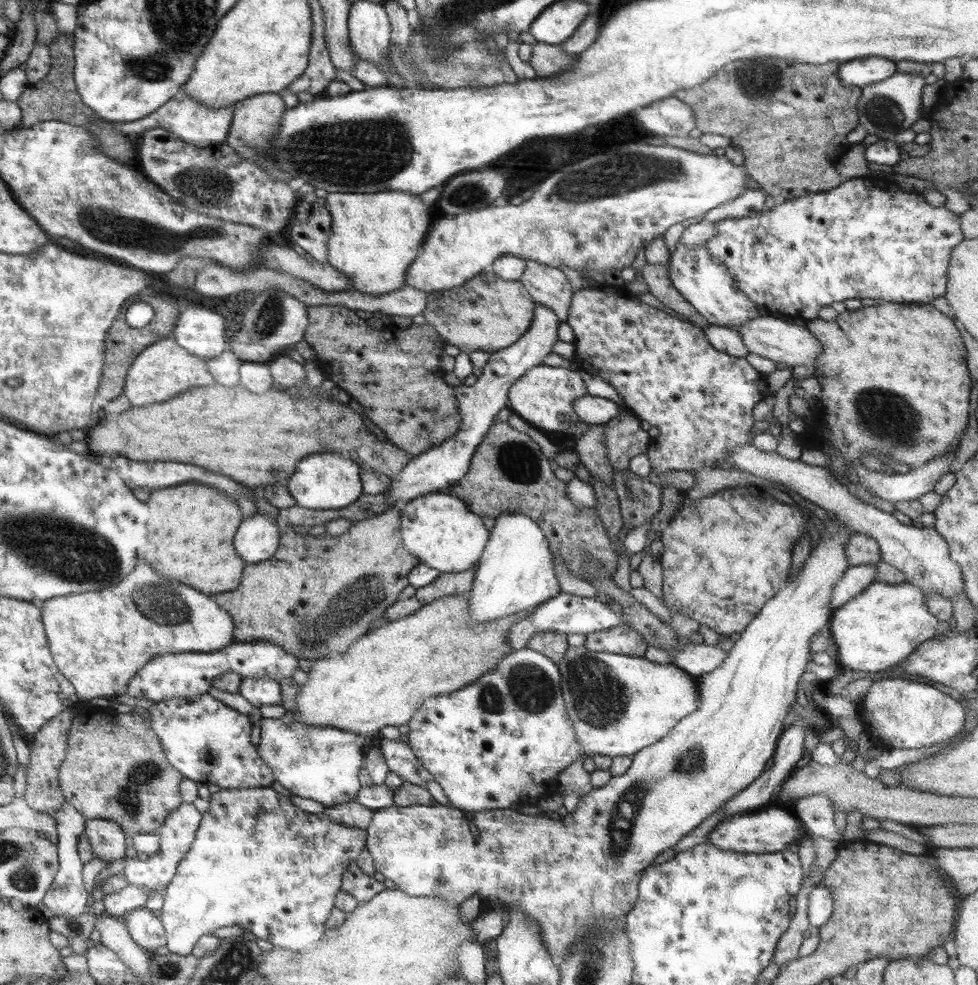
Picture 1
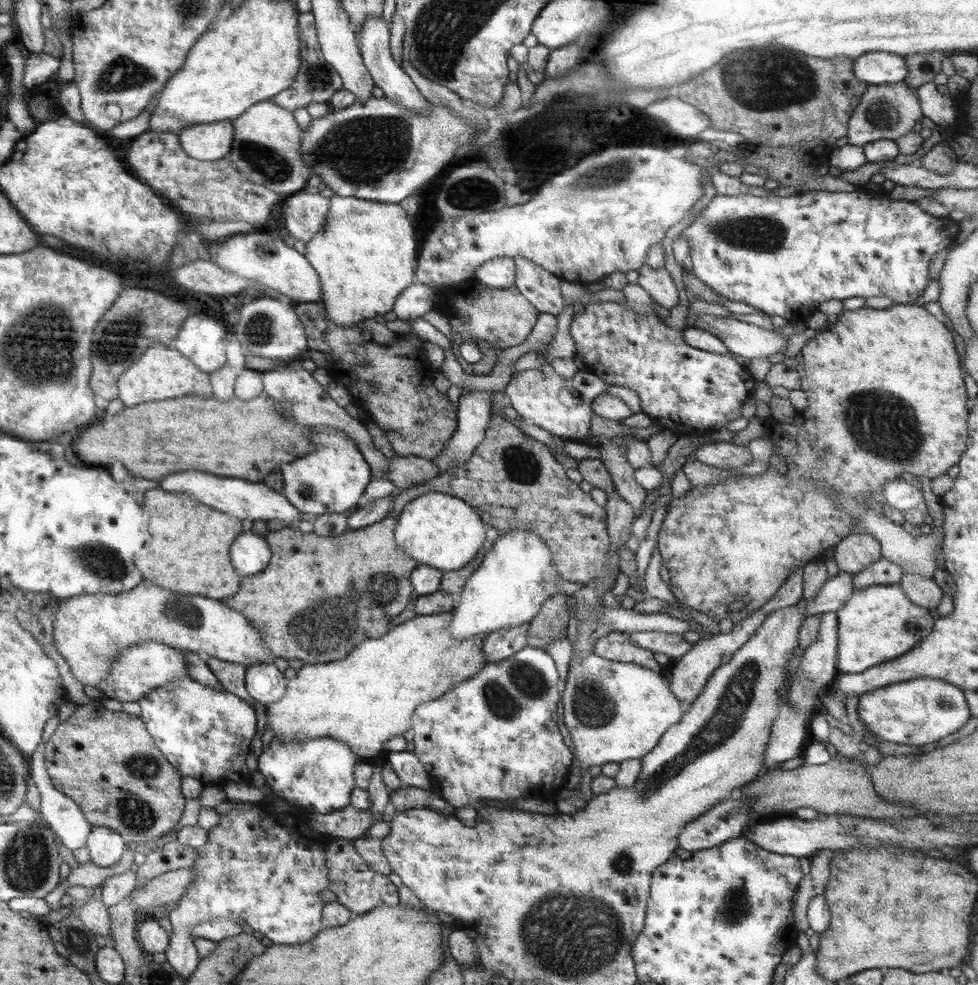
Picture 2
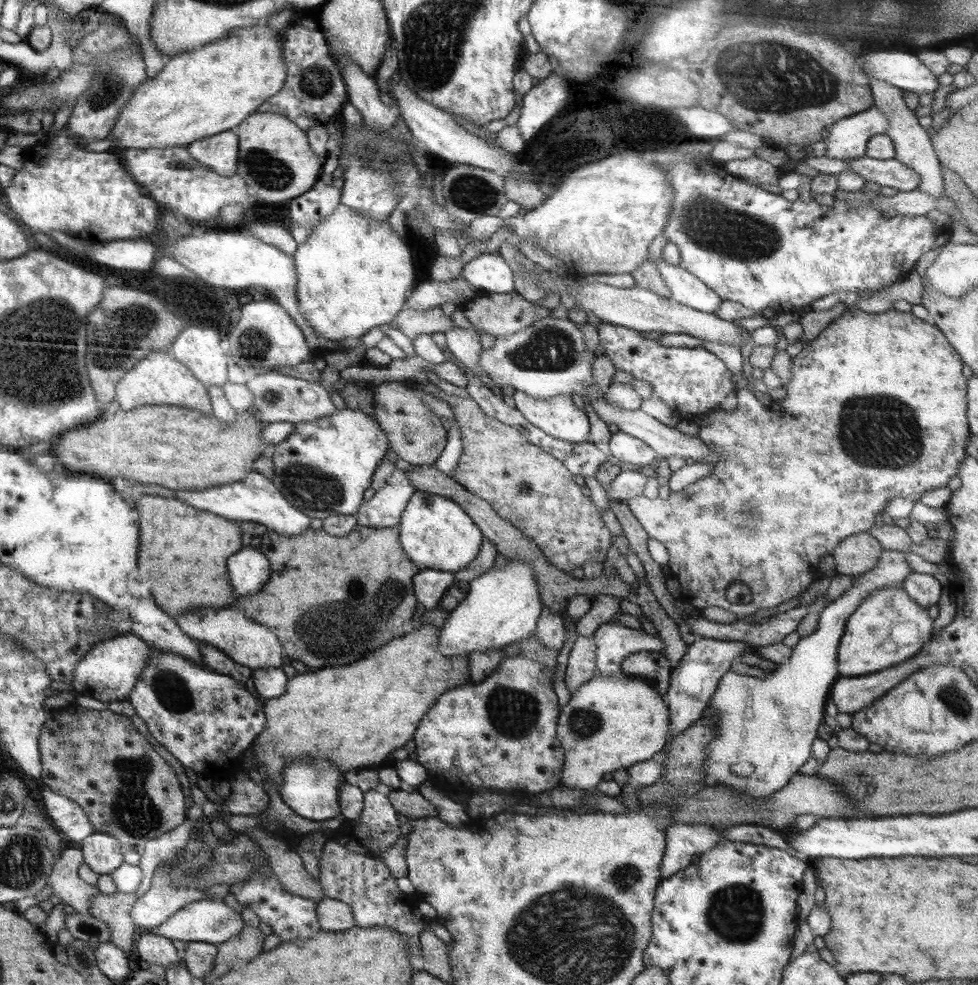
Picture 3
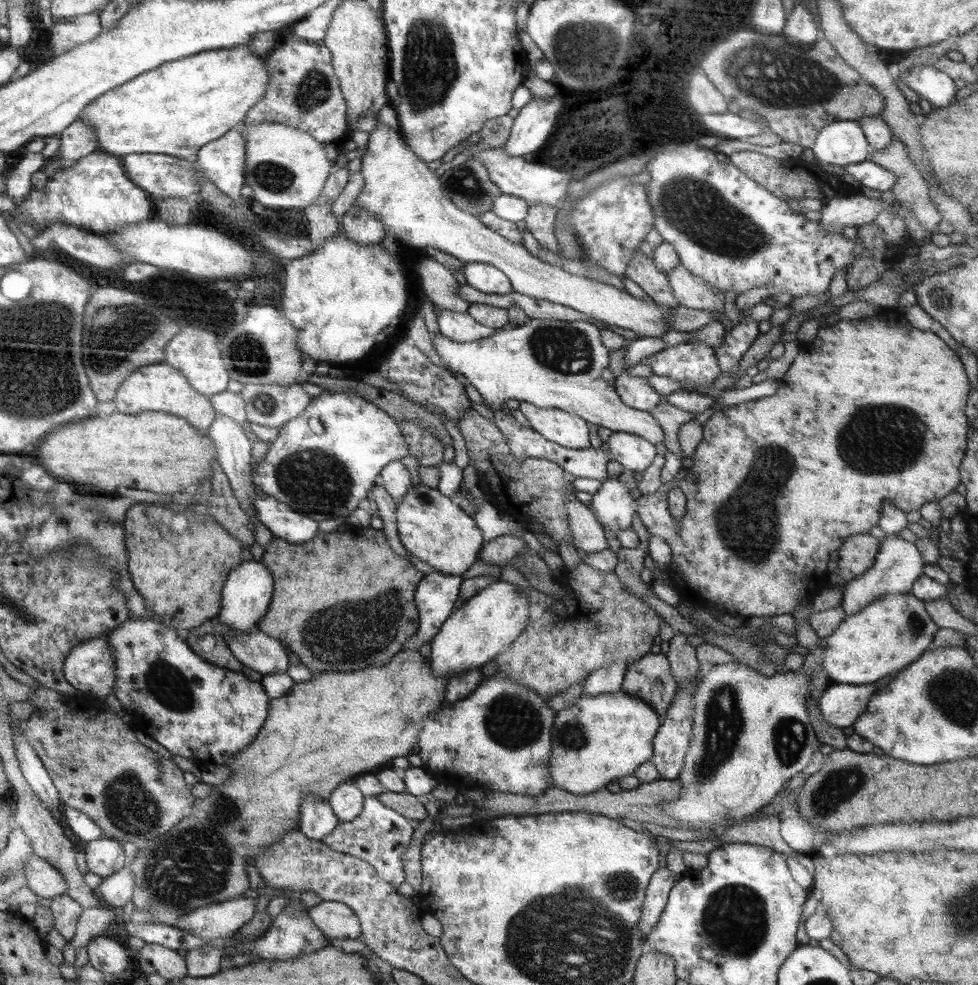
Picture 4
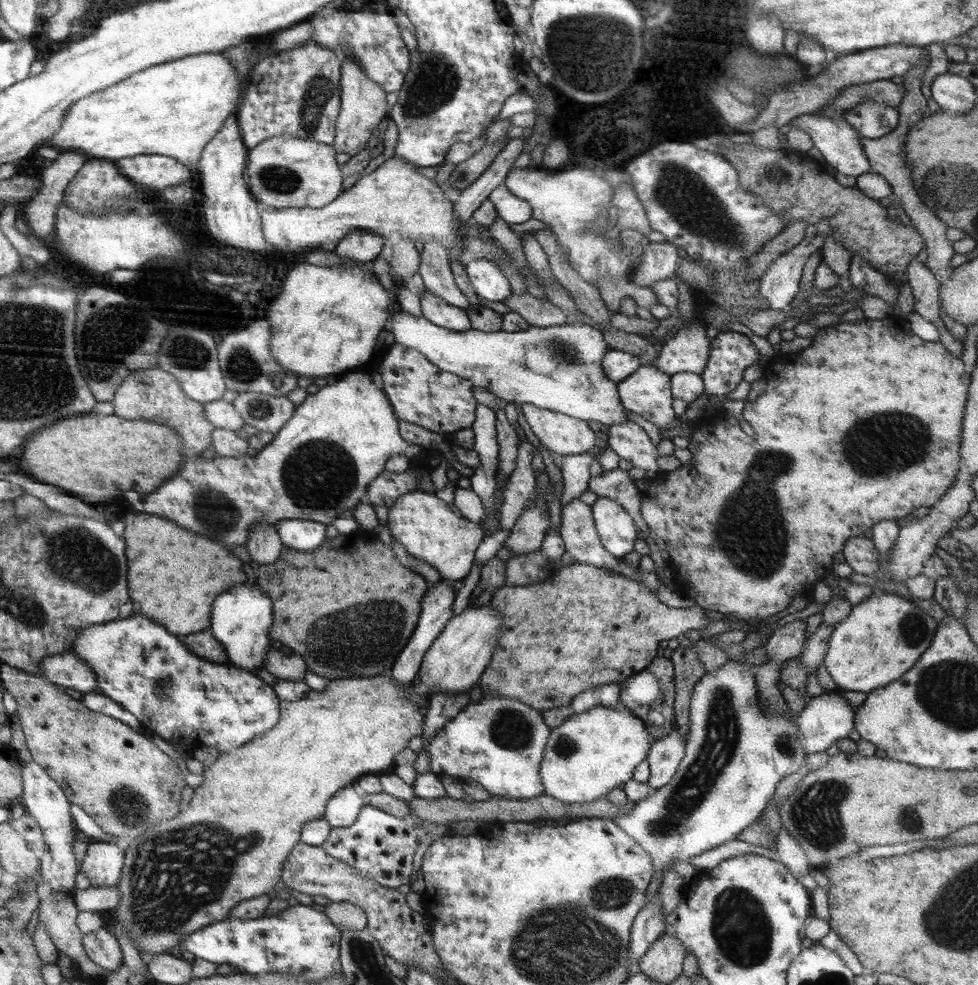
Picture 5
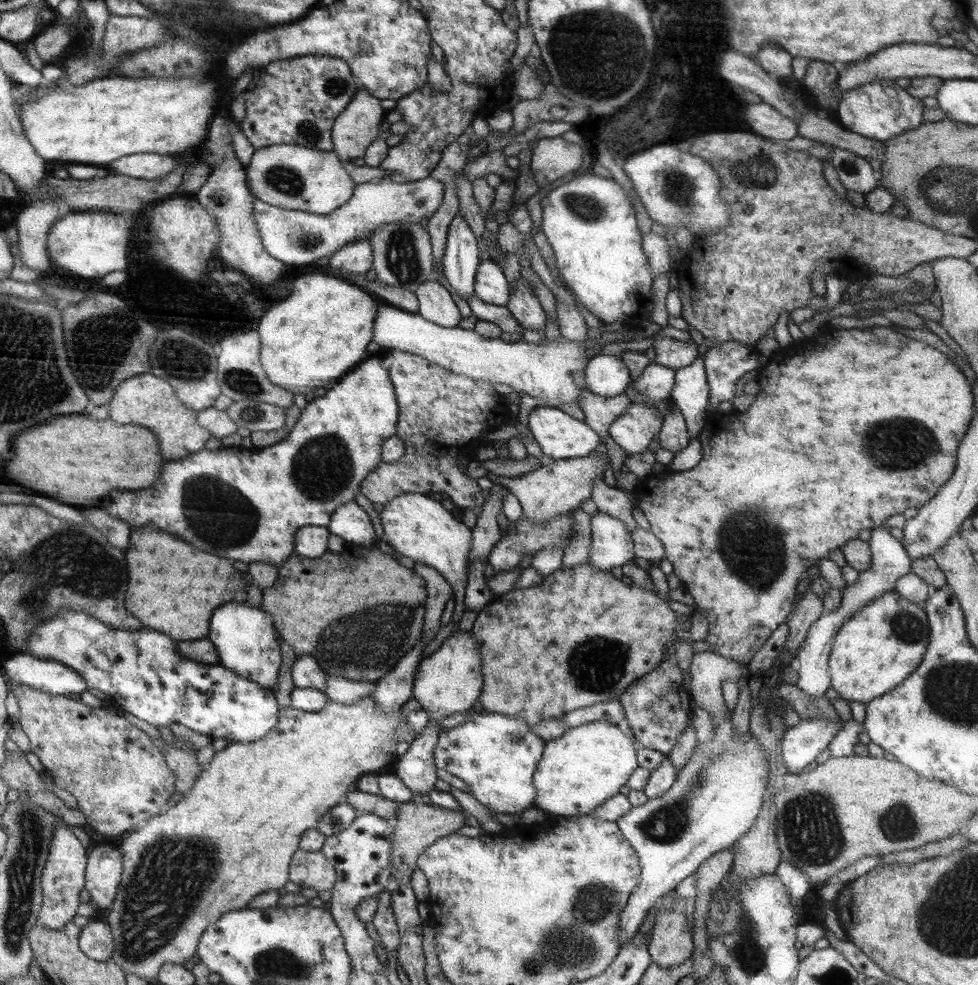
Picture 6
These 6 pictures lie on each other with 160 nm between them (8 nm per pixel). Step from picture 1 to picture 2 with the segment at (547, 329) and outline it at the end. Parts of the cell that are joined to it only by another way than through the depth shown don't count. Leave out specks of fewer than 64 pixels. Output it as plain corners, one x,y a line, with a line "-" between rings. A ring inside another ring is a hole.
472,391
459,398
456,430
446,444
446,450
433,460
440,475
447,472
449,468
468,461
476,446
484,440
485,428
493,414
492,394
494,391

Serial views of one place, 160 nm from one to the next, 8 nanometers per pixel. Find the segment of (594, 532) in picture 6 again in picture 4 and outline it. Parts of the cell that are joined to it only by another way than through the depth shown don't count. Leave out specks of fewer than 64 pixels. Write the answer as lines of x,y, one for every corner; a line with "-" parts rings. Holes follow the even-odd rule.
608,477
598,492
593,494
591,505
598,513
596,518
599,522
617,534
619,530
631,528
637,500
632,497
630,488
624,482

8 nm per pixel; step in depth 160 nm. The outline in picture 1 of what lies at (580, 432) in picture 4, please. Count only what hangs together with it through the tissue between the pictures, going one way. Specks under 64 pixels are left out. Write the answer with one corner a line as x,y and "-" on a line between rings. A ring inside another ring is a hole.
541,364
534,366
522,378
516,380
507,395
509,408
525,422
540,431
559,433
568,432
576,421
580,421
573,411
572,403
586,394
586,385
580,377
580,371

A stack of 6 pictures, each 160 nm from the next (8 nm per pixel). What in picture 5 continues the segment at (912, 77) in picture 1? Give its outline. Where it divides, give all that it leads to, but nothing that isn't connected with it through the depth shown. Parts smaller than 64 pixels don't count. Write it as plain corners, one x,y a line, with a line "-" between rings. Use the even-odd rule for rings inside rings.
806,114
794,118
789,125
800,127
807,132
813,138
814,148
818,148
824,156
823,163
830,164
838,172
856,178
865,172
870,172
871,164
862,148
860,133
842,117
820,117
817,114

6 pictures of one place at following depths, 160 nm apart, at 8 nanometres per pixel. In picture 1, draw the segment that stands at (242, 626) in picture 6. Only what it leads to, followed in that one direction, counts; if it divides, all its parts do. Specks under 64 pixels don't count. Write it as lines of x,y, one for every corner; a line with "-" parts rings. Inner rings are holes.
258,512
241,522
234,538
237,553
245,559
246,564
268,561
278,544
281,544
281,540
277,522

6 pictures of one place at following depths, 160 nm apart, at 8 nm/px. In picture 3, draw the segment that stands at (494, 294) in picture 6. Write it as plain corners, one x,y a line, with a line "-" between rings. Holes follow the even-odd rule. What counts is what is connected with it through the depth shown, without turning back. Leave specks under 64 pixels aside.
498,252
482,253
464,264
462,278
488,293
514,292
514,275
509,264

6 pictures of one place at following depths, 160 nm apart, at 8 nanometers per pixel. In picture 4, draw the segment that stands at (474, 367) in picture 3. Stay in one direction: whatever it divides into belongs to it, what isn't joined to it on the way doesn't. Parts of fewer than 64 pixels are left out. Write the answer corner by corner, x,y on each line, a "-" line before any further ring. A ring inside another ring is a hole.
440,310
436,314
438,318
438,330
442,337
456,343
470,343
491,336
494,329
482,326
474,321
468,312
454,313

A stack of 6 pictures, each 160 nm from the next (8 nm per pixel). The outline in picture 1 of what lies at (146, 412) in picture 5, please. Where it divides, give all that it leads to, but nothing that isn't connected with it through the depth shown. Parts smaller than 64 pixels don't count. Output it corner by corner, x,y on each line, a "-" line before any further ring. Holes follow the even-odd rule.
172,337
164,338
150,346
150,350
142,350
141,355
130,365
128,380
125,382
124,396
128,397
132,407
148,406
156,402
169,401
170,398
178,397
178,394
198,387
210,387
217,384
210,374
208,362
197,355
190,354
184,347
176,342

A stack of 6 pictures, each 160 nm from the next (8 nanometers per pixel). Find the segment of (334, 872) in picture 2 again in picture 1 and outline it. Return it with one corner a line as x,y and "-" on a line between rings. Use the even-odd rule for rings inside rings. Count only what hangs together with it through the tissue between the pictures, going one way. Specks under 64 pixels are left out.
356,861
349,863
344,875
344,892
352,894
360,903
365,903
376,897
385,888
384,883
374,879
372,875
366,875
360,870

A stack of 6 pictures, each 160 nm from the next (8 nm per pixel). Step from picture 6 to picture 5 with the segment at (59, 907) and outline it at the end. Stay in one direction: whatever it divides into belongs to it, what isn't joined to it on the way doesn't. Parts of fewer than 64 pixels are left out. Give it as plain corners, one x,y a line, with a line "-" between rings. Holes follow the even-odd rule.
36,761
26,762
23,772
25,779
25,796
22,804
39,825
44,834
45,854
41,858
40,874
43,882
49,884
54,892
76,892
76,874
81,870
81,864
76,861
72,843
76,840
76,826
74,825
70,806
72,802
65,794
64,788

